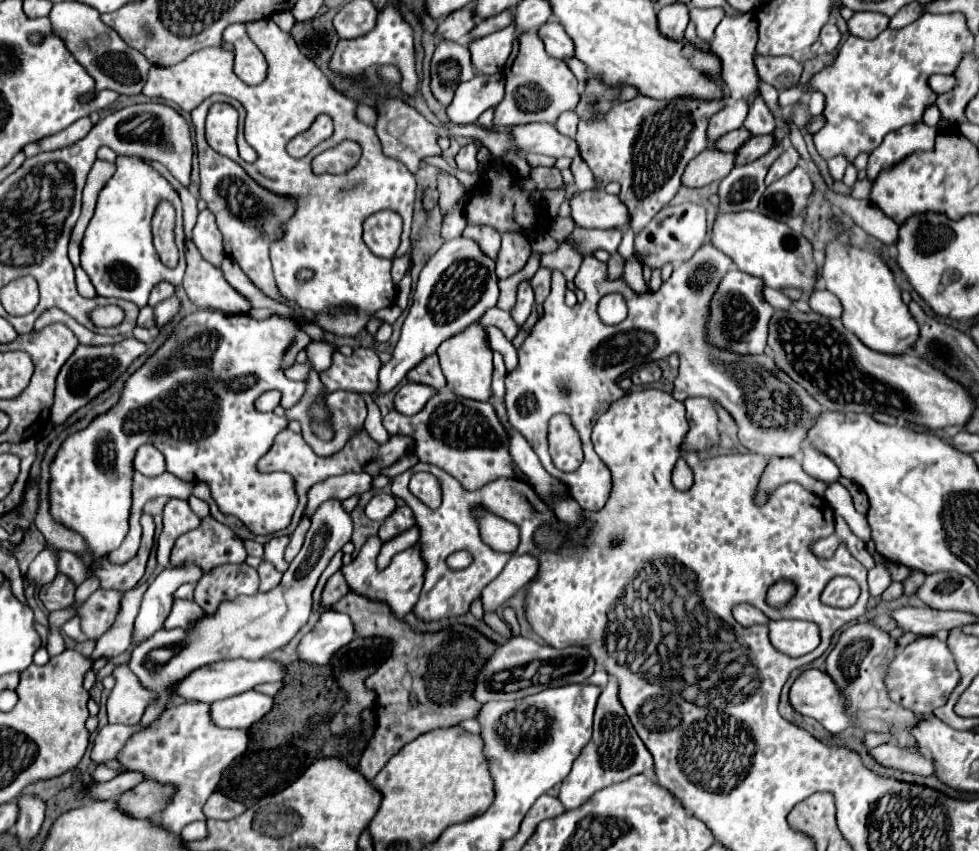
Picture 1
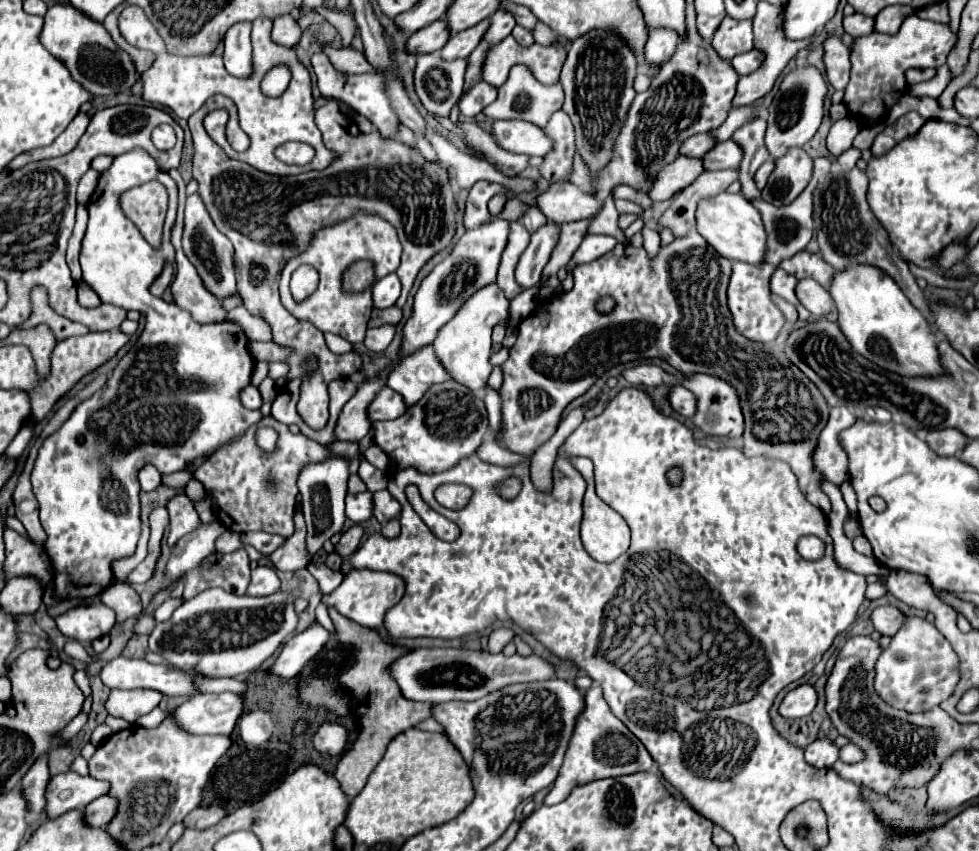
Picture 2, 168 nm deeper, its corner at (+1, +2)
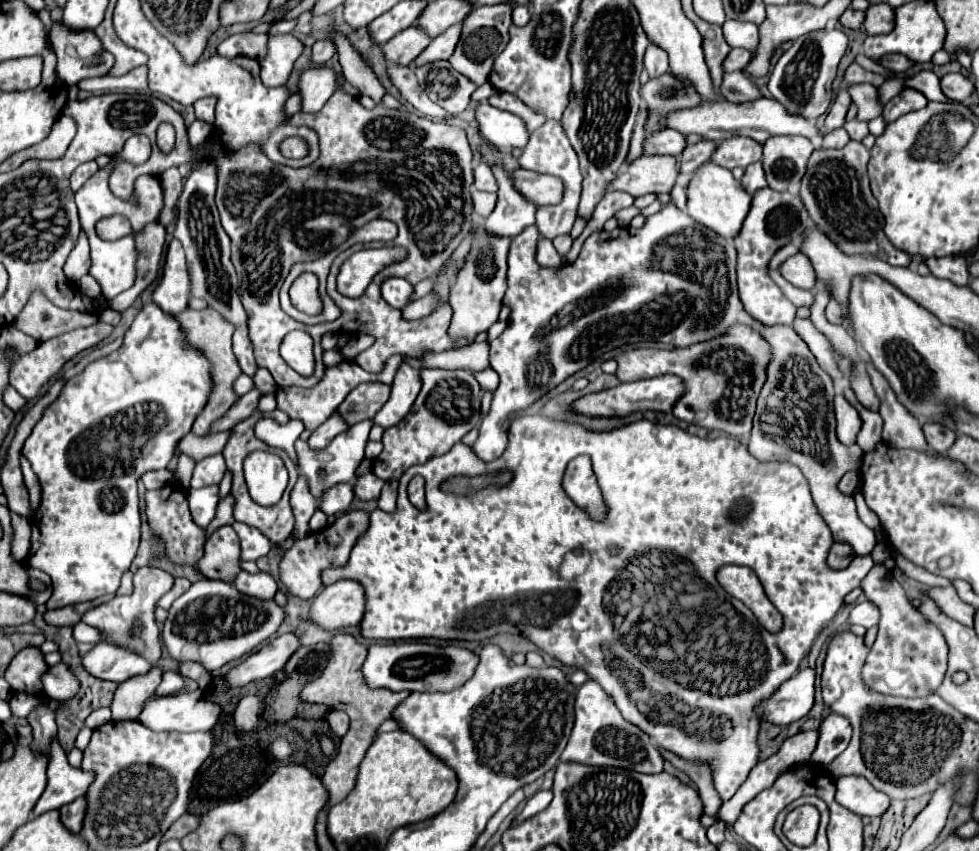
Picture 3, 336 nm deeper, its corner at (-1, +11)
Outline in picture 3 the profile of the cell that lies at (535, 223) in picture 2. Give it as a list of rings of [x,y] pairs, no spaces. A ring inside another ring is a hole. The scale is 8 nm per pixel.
[[[480,163],[480,165],[474,169],[474,179],[476,179],[476,181],[474,181],[476,189],[486,192],[497,192],[497,182],[488,163]]]

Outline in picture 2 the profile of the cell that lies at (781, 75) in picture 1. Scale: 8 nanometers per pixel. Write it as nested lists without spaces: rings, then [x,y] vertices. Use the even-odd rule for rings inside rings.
[[[754,48],[754,50],[746,52],[746,54],[738,54],[738,56],[732,60],[732,68],[734,68],[740,76],[746,76],[746,74],[750,74],[752,70],[758,70],[758,68],[762,66],[764,58],[766,58],[764,52],[758,50],[758,48]]]

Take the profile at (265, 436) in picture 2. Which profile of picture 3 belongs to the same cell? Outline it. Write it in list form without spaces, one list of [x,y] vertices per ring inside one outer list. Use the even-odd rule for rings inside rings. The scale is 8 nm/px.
[[[264,419],[256,425],[256,435],[274,447],[286,449],[288,455],[294,459],[294,463],[296,463],[294,441],[300,437],[302,431],[304,431],[304,424],[300,423],[300,420],[290,420],[286,425],[278,425],[276,421]]]

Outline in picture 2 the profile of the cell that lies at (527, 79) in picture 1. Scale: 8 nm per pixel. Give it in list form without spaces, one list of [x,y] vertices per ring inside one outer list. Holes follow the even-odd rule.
[[[516,64],[516,66],[512,66],[508,80],[498,88],[496,102],[486,106],[484,114],[492,120],[514,120],[514,118],[518,118],[518,120],[526,120],[526,122],[532,122],[532,124],[544,128],[548,124],[548,118],[556,110],[562,108],[562,102],[564,102],[564,90],[562,90],[560,82],[554,86],[544,86],[534,78],[534,74],[530,72],[528,66]]]

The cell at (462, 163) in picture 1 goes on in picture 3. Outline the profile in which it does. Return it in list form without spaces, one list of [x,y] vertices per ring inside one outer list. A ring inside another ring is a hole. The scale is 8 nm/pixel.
[[[498,3],[498,5],[490,5],[490,7],[472,9],[466,15],[466,21],[462,23],[460,41],[458,41],[452,57],[448,59],[450,65],[456,71],[460,71],[462,75],[470,77],[470,81],[474,81],[476,85],[484,85],[492,71],[494,59],[506,49],[506,43],[510,41],[510,35],[508,35],[510,25],[512,25],[512,5],[510,3]],[[490,31],[496,31],[500,35],[500,39],[488,39]]]

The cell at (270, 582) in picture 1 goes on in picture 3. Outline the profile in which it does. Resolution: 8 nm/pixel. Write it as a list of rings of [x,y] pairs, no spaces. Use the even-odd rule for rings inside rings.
[[[238,573],[234,579],[234,585],[240,593],[246,593],[248,597],[256,597],[256,599],[272,599],[276,593],[276,581],[268,575],[268,573]]]

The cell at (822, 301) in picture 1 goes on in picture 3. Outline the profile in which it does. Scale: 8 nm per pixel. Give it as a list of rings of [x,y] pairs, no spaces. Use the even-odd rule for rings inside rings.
[[[796,253],[796,255],[788,257],[780,265],[780,273],[794,287],[800,287],[800,289],[814,289],[816,287],[814,269],[810,265],[810,259],[806,259],[806,255],[802,255],[802,253]]]

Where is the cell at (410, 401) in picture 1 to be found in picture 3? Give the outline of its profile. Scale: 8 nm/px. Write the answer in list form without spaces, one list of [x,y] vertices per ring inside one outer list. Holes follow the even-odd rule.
[[[362,383],[344,399],[344,403],[338,407],[338,413],[348,425],[372,419],[374,413],[386,403],[386,395],[390,395],[388,385]]]

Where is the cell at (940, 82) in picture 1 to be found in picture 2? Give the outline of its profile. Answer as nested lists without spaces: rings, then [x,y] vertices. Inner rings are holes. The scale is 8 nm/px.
[[[908,70],[908,74],[906,74],[908,84],[926,82],[926,80],[932,80],[934,76],[936,76],[936,70]]]

